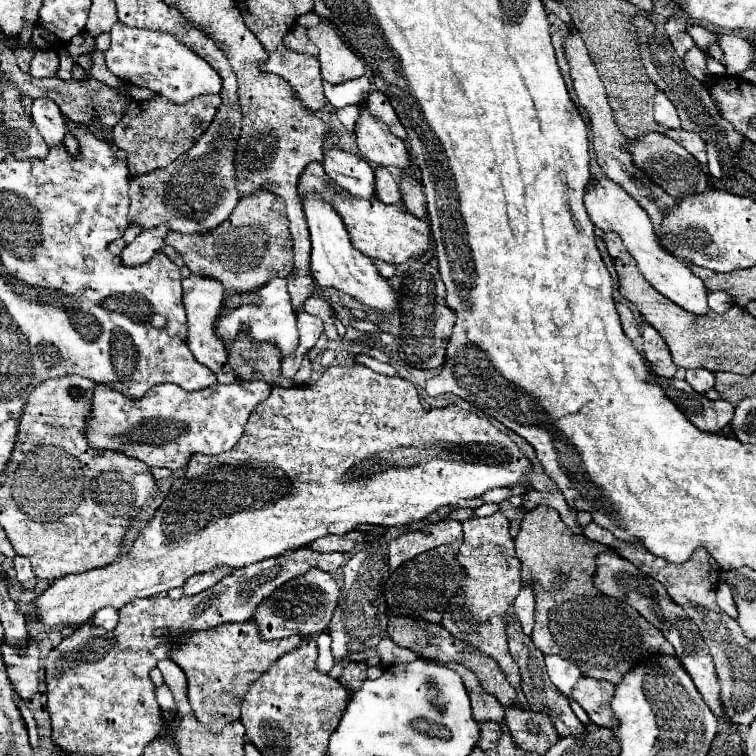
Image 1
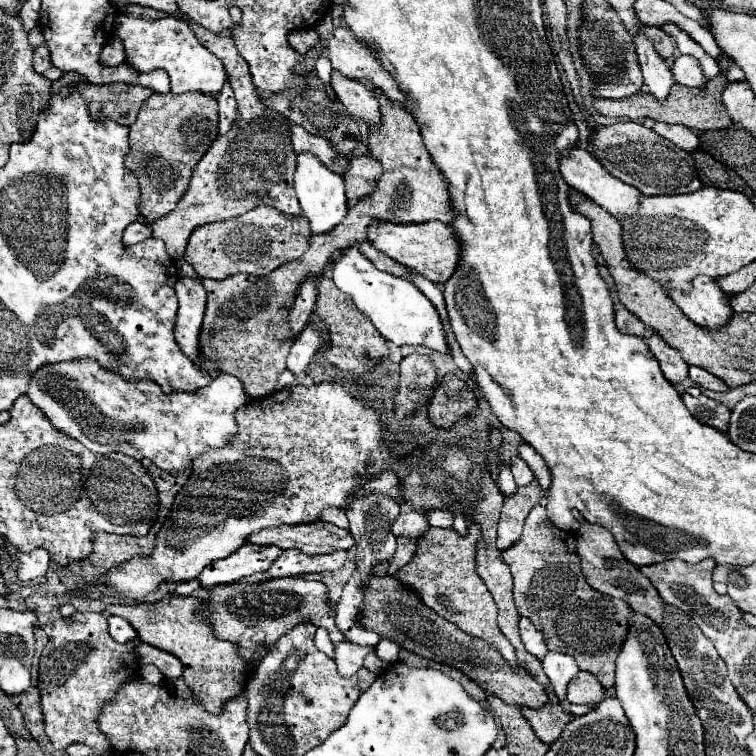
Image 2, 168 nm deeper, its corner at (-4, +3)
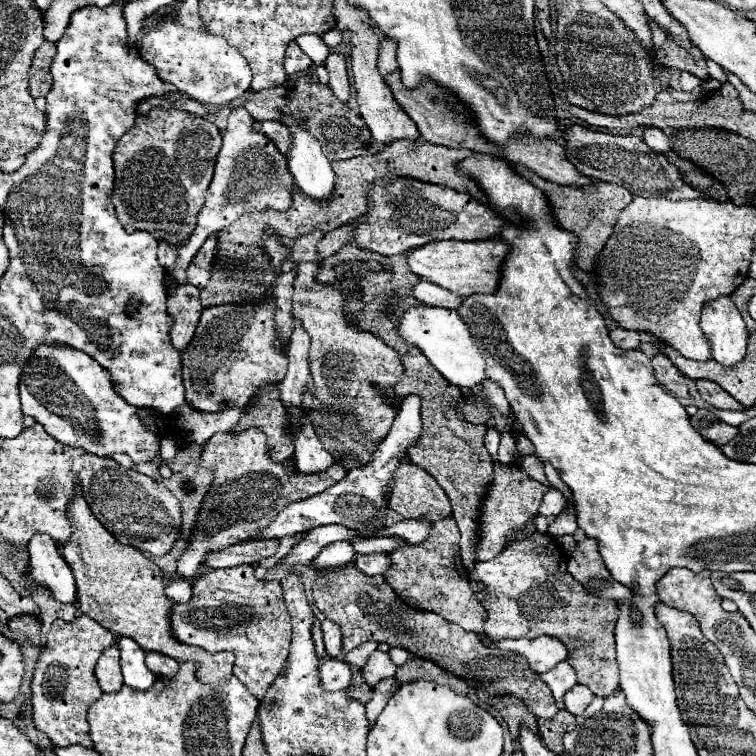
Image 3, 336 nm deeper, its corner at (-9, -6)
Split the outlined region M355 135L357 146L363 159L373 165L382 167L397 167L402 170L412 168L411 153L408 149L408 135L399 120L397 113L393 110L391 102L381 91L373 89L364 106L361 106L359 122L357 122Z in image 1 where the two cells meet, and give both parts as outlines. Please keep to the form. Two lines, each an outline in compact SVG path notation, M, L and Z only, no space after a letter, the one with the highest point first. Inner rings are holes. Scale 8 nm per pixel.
M373 89L372 92L369 92L365 106L371 115L378 117L379 120L387 125L391 133L395 134L395 137L398 137L403 142L408 142L405 128L401 124L397 113L393 110L391 102L381 91Z
M365 105L361 106L355 135L365 161L385 168L391 165L404 171L413 167L408 144L395 137L383 121L369 113Z

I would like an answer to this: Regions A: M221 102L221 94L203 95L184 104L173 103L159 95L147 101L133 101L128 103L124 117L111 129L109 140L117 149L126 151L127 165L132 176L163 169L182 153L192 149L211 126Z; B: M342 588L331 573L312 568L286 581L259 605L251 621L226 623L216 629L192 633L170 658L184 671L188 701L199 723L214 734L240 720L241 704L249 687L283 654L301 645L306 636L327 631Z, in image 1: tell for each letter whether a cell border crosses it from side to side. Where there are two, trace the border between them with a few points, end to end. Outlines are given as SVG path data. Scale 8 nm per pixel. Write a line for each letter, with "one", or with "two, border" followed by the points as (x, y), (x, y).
A: one
B: two, border (253, 620), (257, 632), (264, 639), (282, 638), (291, 634), (304, 636)

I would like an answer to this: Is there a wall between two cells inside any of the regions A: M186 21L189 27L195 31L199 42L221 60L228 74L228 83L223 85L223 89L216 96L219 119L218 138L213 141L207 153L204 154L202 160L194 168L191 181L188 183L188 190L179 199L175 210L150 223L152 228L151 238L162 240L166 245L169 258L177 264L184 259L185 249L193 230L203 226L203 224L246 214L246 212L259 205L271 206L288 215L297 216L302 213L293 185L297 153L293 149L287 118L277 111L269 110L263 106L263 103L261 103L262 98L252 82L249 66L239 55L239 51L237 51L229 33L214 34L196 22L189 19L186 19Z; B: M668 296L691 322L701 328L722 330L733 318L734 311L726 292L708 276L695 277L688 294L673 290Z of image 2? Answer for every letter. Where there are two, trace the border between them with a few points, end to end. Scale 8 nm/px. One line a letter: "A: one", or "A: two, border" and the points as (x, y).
A: two, border (228, 83), (230, 84), (236, 104), (235, 117), (233, 124), (224, 133), (219, 135)
B: one

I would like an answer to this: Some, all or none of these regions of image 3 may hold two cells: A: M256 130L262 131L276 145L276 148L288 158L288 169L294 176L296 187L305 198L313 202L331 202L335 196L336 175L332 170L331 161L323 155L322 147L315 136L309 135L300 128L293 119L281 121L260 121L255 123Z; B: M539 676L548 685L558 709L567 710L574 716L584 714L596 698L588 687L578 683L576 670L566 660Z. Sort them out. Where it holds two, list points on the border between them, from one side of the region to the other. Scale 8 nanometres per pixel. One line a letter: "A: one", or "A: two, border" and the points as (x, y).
A: two, border (280, 121), (289, 128), (291, 133), (291, 145), (287, 155)
B: two, border (578, 683), (562, 697), (565, 709)

